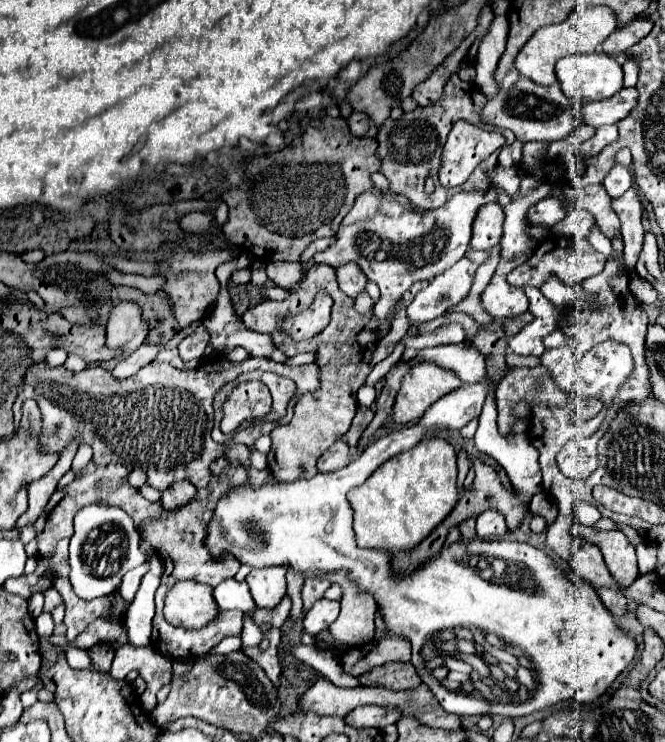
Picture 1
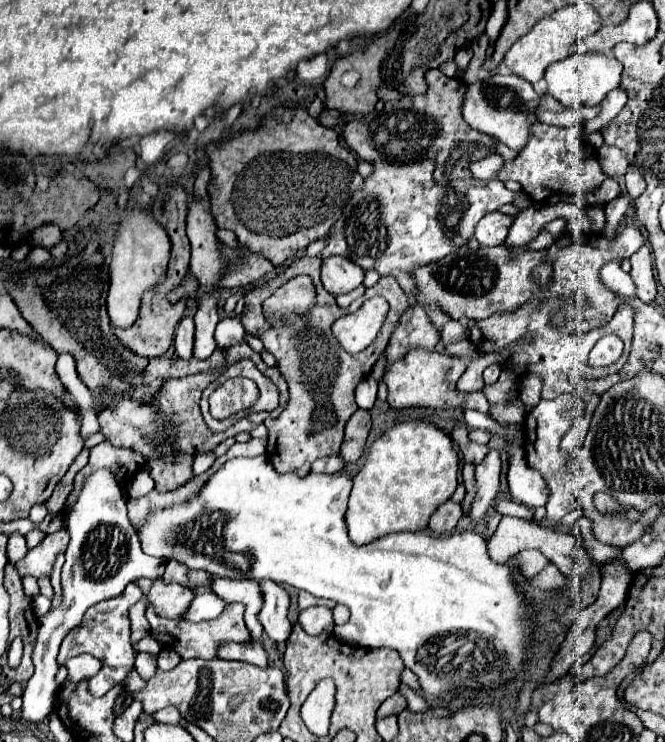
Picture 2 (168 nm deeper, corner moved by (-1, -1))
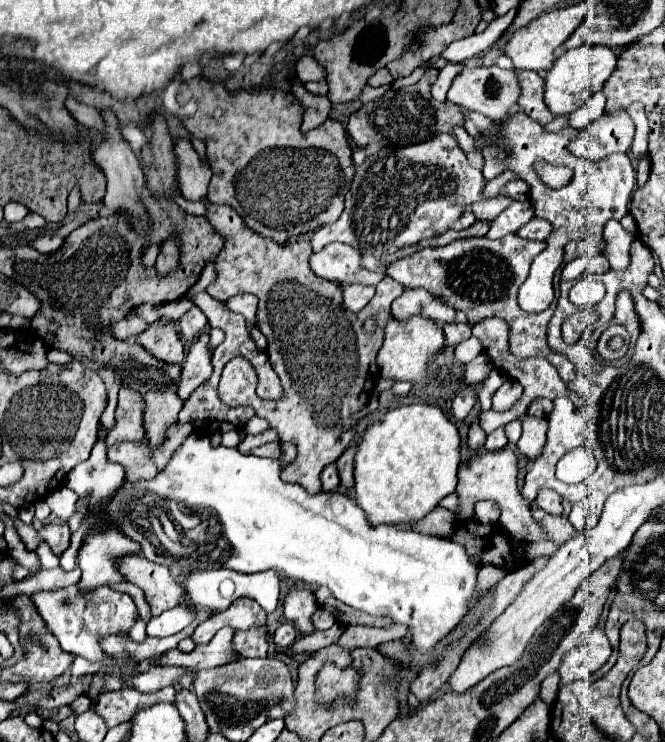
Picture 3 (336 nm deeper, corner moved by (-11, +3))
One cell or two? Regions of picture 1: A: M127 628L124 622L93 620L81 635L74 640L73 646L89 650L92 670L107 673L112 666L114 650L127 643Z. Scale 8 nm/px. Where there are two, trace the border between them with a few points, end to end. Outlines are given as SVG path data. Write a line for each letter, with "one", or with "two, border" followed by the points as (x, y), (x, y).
A: two, border (88, 649), (92, 645), (103, 643), (113, 650)

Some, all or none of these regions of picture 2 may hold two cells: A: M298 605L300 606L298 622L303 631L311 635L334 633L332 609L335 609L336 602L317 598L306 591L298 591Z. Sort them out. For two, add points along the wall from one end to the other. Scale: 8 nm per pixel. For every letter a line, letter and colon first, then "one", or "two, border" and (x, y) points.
A: two, border (331, 609), (327, 605), (321, 604), (310, 606), (300, 611)

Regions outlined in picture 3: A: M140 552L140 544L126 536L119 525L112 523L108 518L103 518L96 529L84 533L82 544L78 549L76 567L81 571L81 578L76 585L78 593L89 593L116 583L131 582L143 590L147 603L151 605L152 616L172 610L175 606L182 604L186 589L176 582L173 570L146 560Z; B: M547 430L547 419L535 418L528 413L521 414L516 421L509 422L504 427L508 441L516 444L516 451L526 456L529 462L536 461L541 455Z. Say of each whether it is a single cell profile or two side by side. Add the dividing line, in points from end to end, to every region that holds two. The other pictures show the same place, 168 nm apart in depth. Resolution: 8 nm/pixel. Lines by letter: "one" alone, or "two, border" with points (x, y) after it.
A: two, border (139, 554), (127, 555), (118, 563), (118, 569), (128, 581)
B: two, border (517, 420), (521, 426), (521, 432), (516, 443)

